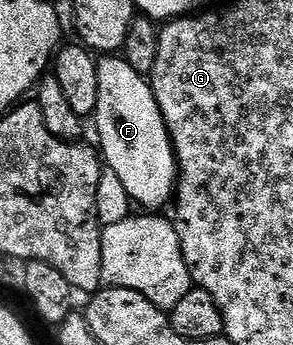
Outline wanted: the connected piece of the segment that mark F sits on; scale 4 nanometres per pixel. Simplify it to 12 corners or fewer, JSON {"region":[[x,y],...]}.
{"region":[[97,62],[98,150],[143,209],[172,202],[175,146],[148,76]]}

